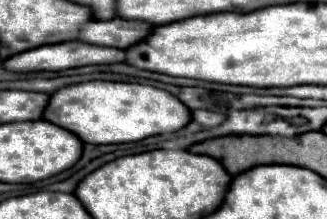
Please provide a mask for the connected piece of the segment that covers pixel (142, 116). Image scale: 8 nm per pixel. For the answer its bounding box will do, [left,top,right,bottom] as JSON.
[43,81,191,143]

